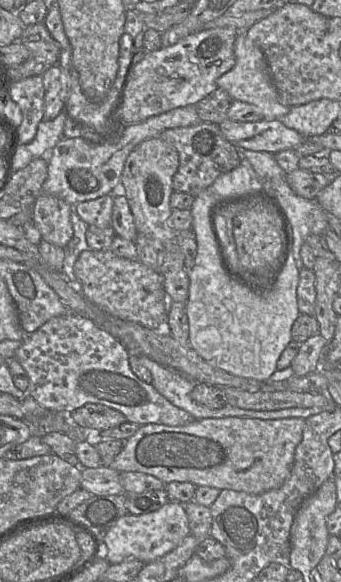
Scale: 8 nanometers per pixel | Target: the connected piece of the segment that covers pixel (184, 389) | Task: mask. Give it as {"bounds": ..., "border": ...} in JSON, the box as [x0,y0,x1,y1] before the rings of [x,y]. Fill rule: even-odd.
{"bounds":[138,355,323,420],"border":[[[139,355],[138,358],[140,363],[151,372],[151,375],[152,375],[151,384],[154,386],[154,388],[166,399],[168,399],[173,405],[187,411],[195,419],[223,418],[223,417],[249,417],[249,418],[259,418],[263,420],[283,419],[283,418],[293,418],[293,417],[306,419],[310,416],[319,414],[323,411],[323,409],[319,407],[287,408],[287,409],[271,410],[271,411],[250,410],[250,409],[239,408],[228,403],[222,408],[212,409],[204,405],[198,404],[192,400],[190,393],[195,387],[195,384],[197,382],[193,381],[192,379],[182,375],[181,373],[173,369],[164,367],[158,364],[157,362],[151,360],[145,355]]]}

